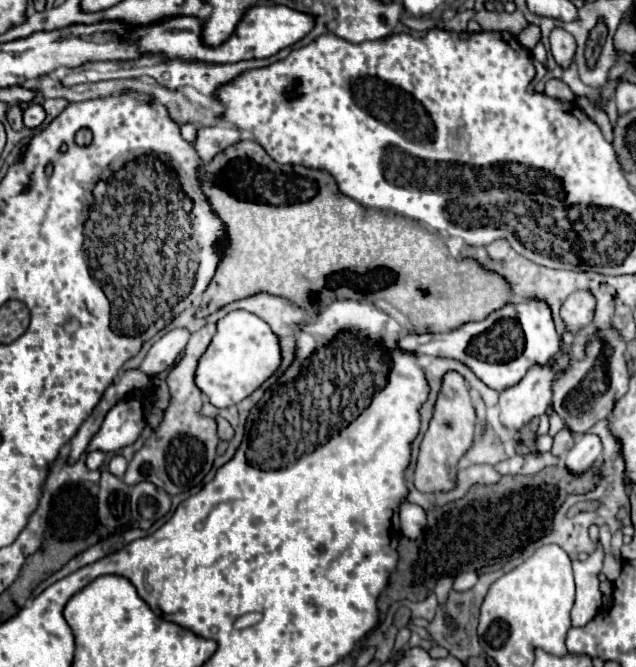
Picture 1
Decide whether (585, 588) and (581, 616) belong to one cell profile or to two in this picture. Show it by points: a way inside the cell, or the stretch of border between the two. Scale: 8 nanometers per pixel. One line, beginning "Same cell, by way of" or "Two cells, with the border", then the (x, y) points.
Same cell, by way of (587, 602)

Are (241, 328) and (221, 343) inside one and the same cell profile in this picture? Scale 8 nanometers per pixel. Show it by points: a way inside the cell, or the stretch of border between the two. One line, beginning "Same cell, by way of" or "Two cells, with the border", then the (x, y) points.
Same cell, by way of (229, 334)

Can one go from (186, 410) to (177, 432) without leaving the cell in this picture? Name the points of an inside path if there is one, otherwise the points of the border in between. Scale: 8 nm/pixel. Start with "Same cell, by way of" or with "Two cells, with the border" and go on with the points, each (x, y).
Same cell, by way of (182, 429)

